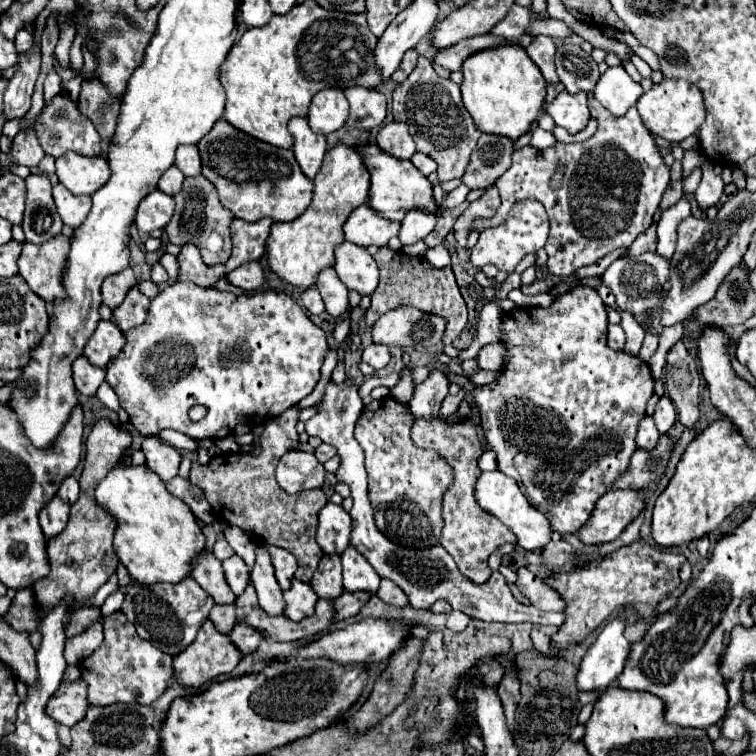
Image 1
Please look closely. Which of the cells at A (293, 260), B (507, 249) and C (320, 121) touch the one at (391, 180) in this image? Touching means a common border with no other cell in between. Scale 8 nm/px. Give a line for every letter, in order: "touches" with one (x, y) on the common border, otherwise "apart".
A: touches (367, 171)
B: apart
C: apart

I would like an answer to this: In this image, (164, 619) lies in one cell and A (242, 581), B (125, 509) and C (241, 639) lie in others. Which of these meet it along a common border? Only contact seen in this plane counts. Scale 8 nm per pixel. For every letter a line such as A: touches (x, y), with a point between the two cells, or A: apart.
A: apart
B: touches (160, 582)
C: apart

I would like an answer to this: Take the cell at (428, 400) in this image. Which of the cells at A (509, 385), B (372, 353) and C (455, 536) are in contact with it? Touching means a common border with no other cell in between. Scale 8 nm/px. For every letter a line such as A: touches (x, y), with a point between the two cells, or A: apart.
A: apart
B: apart
C: touches (426, 419)

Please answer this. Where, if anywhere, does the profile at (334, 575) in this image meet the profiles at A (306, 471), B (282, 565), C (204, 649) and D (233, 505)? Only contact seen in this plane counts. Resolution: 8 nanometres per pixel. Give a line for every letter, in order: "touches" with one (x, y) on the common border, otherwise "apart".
A: apart
B: apart
C: apart
D: touches (315, 568)

